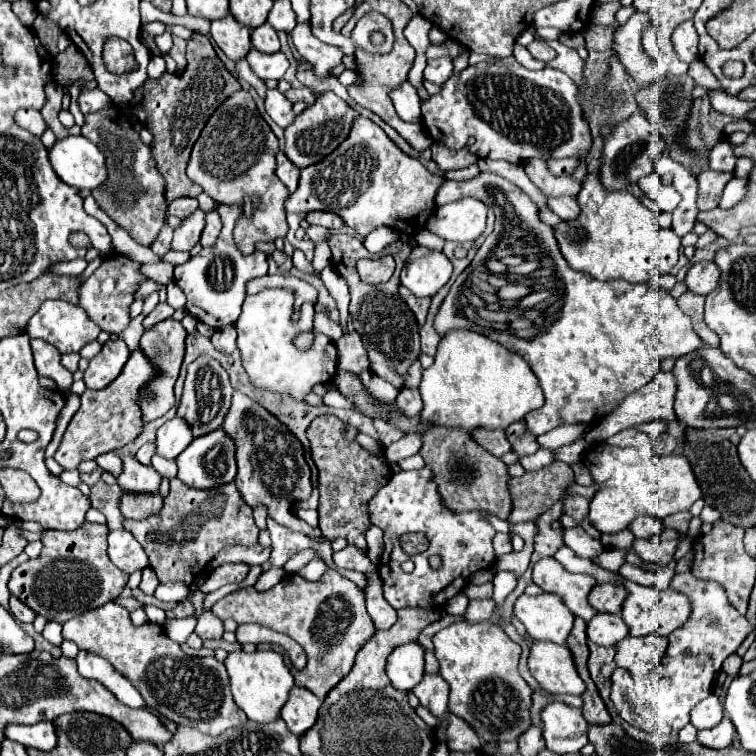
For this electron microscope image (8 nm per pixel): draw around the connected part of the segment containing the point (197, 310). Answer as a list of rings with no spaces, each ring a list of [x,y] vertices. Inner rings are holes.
[[[220,205],[218,213],[224,223],[218,241],[212,247],[202,249],[196,257],[186,261],[184,265],[174,267],[174,283],[184,291],[188,299],[186,311],[214,329],[222,329],[222,327],[236,323],[236,319],[240,317],[242,301],[246,297],[246,289],[244,289],[246,281],[268,273],[268,261],[262,251],[256,249],[252,255],[242,255],[234,243],[232,231],[234,231],[238,217],[242,215],[242,207],[240,205]]]

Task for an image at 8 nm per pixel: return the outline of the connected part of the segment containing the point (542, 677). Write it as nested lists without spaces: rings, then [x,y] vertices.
[[[534,641],[528,655],[528,669],[540,687],[552,695],[582,695],[586,689],[566,645]]]

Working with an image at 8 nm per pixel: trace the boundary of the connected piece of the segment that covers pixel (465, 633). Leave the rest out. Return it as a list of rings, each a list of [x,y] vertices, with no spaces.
[[[452,623],[432,638],[440,675],[450,685],[450,713],[464,719],[484,741],[516,741],[532,723],[532,689],[518,673],[522,647],[494,623]]]

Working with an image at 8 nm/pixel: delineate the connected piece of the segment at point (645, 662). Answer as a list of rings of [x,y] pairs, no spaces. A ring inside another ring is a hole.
[[[660,635],[626,637],[616,645],[616,665],[632,675],[646,675],[660,663],[666,647],[668,639]]]

